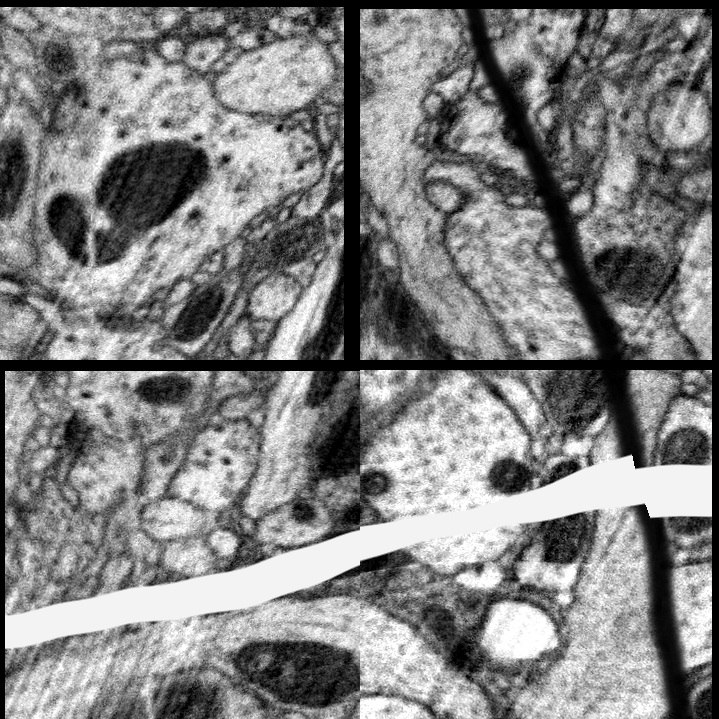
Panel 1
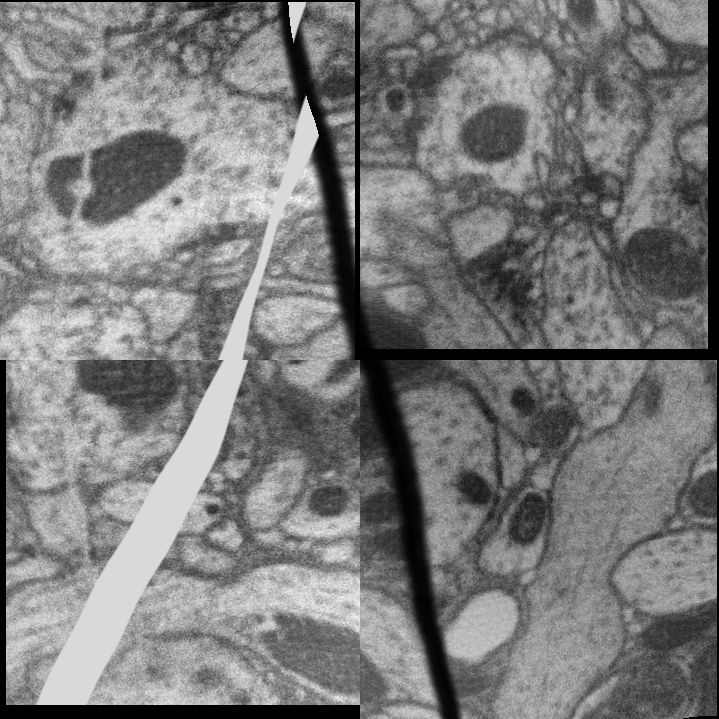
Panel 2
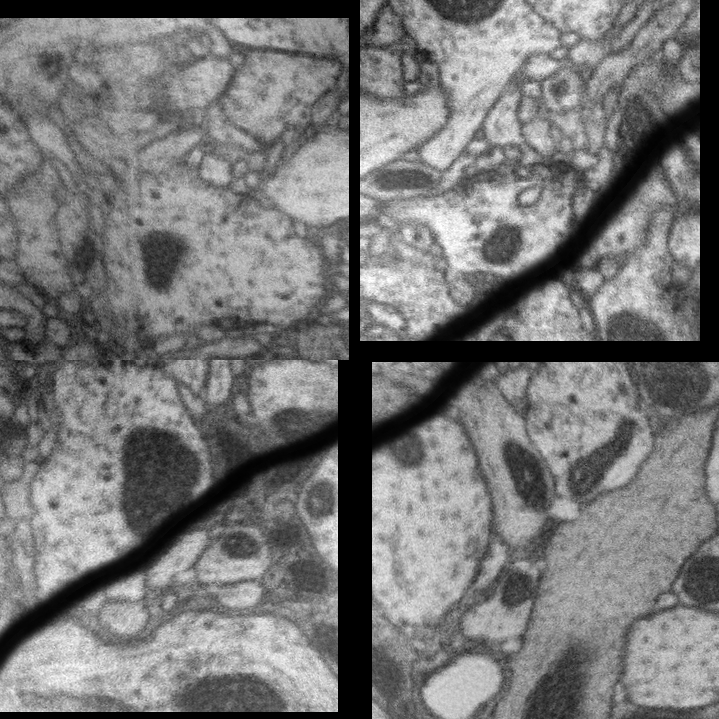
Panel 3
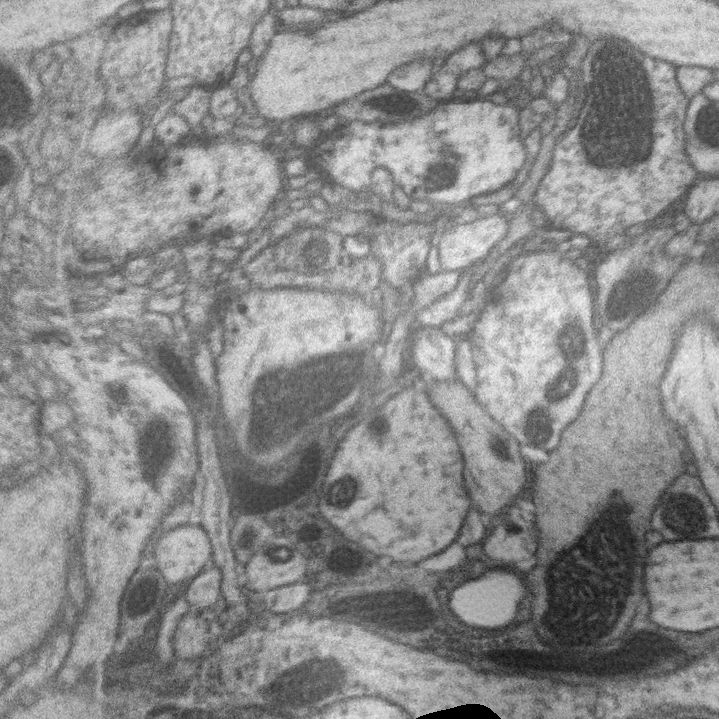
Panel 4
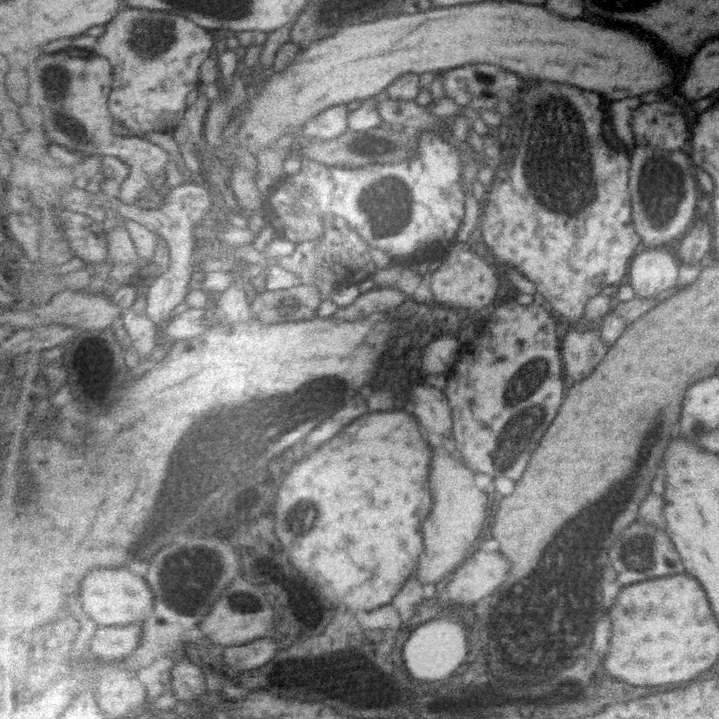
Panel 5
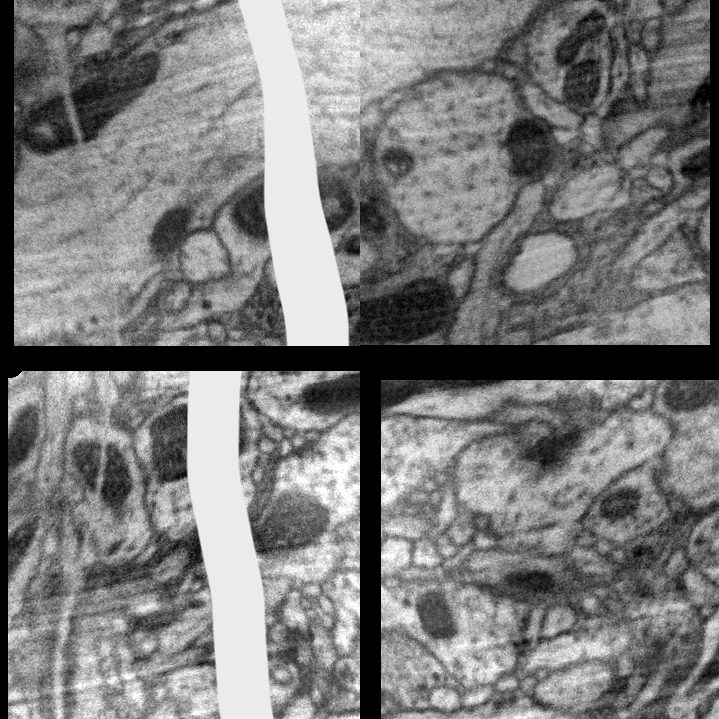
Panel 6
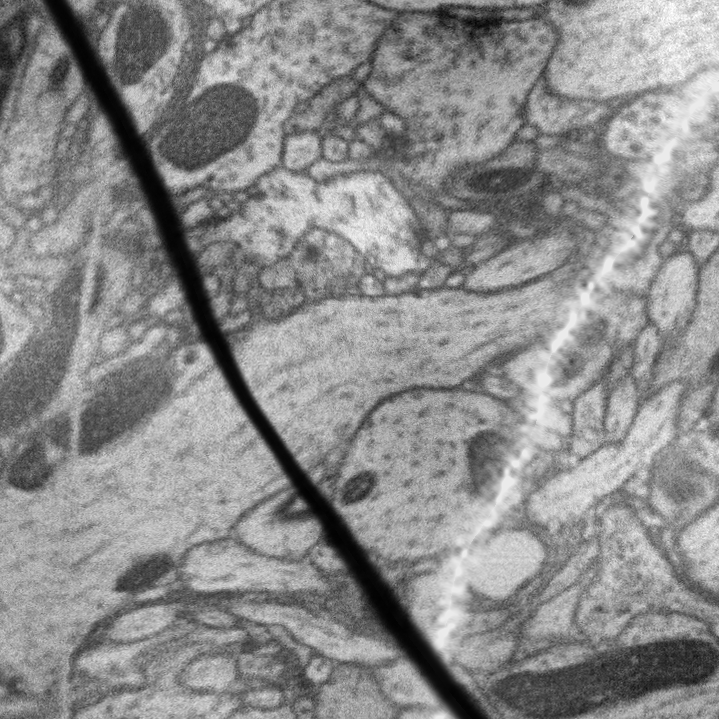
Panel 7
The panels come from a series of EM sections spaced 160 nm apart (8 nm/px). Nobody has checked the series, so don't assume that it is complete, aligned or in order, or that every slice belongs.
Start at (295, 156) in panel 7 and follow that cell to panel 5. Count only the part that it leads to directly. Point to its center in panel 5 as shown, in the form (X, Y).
(335, 122)

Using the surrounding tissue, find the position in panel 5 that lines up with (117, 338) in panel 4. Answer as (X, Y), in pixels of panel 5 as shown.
(70, 362)

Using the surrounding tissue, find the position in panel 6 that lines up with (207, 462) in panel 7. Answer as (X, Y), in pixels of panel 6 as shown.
(197, 126)

